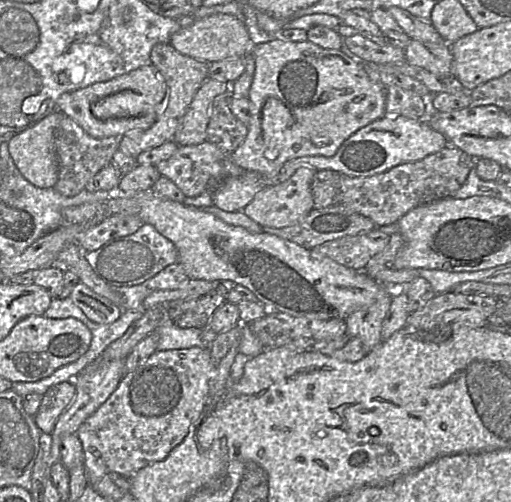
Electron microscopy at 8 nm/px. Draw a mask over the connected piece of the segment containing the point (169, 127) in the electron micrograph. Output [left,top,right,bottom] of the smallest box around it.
[119,43,209,159]

